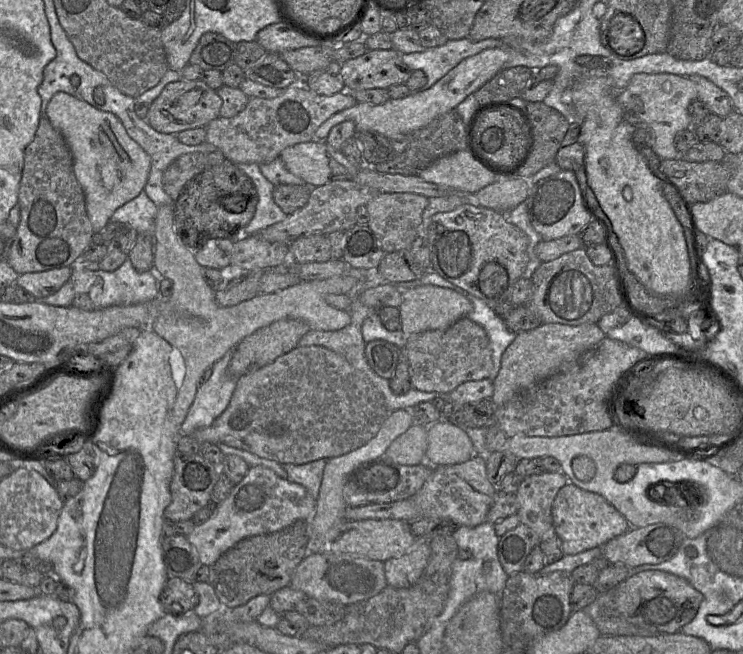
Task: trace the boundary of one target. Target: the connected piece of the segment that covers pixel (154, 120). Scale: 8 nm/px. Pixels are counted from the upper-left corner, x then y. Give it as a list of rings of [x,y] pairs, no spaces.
[[[177,78],[170,81],[149,105],[146,122],[157,132],[176,135],[181,131],[206,127],[219,117],[222,100],[201,80]]]

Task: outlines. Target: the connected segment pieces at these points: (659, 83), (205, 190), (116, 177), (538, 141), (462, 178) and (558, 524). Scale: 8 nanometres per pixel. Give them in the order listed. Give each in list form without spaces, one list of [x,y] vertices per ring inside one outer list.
[[[669,73],[635,74],[629,84],[616,93],[616,99],[623,111],[633,112],[650,127],[652,149],[661,160],[677,159],[681,156],[675,146],[675,137],[678,132],[692,128],[689,109],[697,98],[697,87],[690,77]]]
[[[226,159],[194,176],[173,202],[174,226],[182,244],[196,254],[210,239],[238,239],[252,220],[258,194],[251,179]]]
[[[65,92],[53,95],[47,105],[46,116],[63,135],[71,151],[74,173],[85,196],[87,215],[93,231],[97,232],[119,207],[144,190],[150,171],[150,156],[128,135],[113,113],[98,110]]]
[[[525,102],[523,108],[526,109],[534,128],[534,146],[518,175],[529,179],[555,161],[569,129],[569,123],[562,113],[544,102]]]
[[[460,150],[436,160],[423,169],[418,176],[425,181],[468,195],[474,195],[500,177],[512,177],[489,171],[467,150]]]
[[[571,482],[558,491],[552,504],[552,519],[555,533],[562,541],[564,555],[602,547],[611,539],[626,533],[630,527],[626,518],[605,498]]]

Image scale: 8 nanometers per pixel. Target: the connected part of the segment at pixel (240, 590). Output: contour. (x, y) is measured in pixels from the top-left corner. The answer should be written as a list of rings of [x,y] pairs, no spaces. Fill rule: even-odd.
[[[310,519],[298,520],[280,531],[244,538],[222,554],[210,569],[209,583],[222,607],[232,609],[244,605],[253,597],[271,595],[275,591],[289,586],[296,567],[308,554],[309,536]]]

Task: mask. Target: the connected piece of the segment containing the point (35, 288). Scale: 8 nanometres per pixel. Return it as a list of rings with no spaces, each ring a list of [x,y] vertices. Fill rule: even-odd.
[[[71,268],[20,274],[16,284],[27,290],[36,299],[57,292],[70,278]]]

